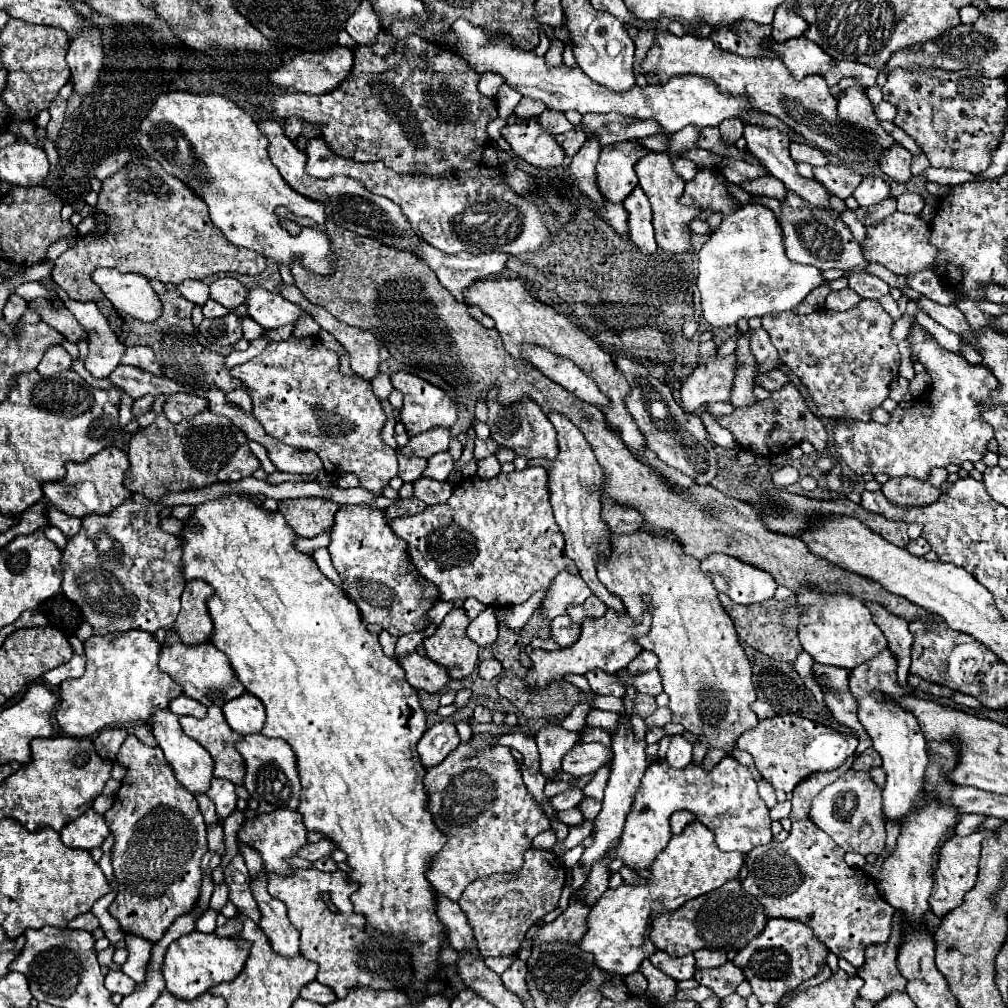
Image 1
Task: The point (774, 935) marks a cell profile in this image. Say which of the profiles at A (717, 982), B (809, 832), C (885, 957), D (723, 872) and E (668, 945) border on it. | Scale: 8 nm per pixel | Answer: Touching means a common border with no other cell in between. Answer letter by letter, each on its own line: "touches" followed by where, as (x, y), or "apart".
A: touches (740, 969)
B: touches (803, 923)
C: apart
D: apart
E: touches (756, 935)

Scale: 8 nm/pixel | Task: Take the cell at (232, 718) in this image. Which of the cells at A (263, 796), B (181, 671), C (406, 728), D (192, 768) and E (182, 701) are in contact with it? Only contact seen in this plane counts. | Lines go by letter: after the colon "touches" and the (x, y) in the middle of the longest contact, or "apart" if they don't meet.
A: touches (251, 733)
B: touches (233, 698)
C: touches (262, 704)
D: apart
E: apart

